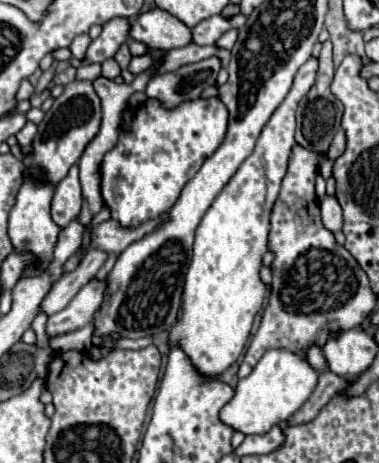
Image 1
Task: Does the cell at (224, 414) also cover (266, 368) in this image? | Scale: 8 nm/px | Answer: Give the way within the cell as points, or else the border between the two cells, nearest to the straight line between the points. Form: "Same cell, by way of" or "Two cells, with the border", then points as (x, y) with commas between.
Same cell, by way of (251, 399)

